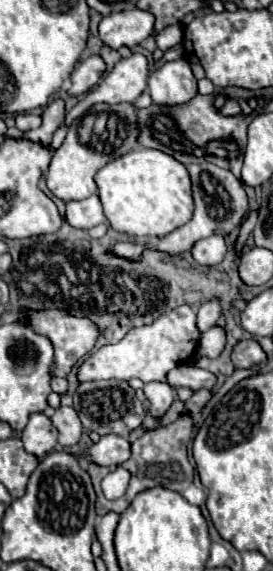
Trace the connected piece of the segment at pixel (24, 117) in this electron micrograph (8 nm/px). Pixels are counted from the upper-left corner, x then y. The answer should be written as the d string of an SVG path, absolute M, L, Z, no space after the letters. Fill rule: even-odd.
M20 114L20 116L16 116L16 128L20 130L20 132L28 132L28 130L32 130L32 128L38 128L40 126L40 116L36 116L36 114Z

